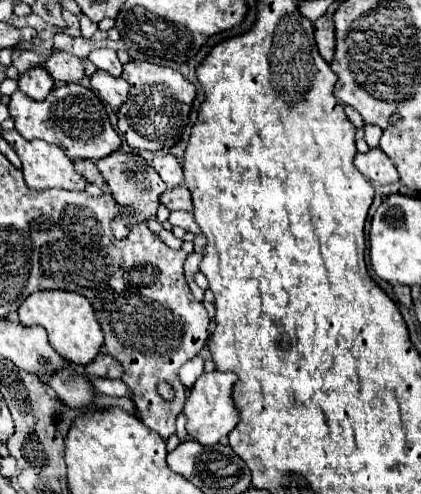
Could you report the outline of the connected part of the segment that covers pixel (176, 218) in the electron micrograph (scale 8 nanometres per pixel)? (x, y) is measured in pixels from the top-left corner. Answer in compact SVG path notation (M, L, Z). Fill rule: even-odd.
M172 212L168 222L170 222L172 226L180 226L182 230L192 232L192 234L196 234L196 236L200 234L200 228L198 228L198 224L196 224L194 216L192 216L192 214L188 214L188 212Z

